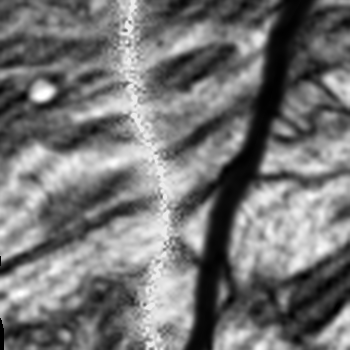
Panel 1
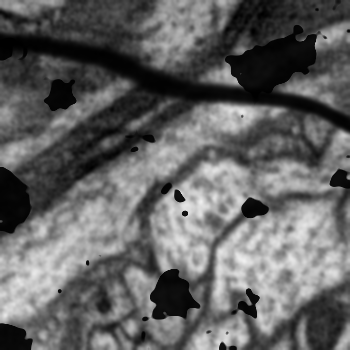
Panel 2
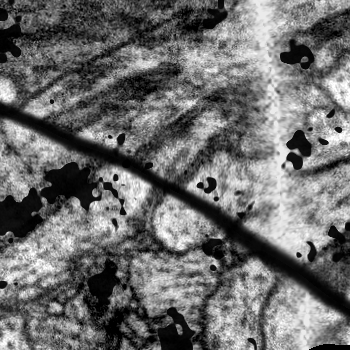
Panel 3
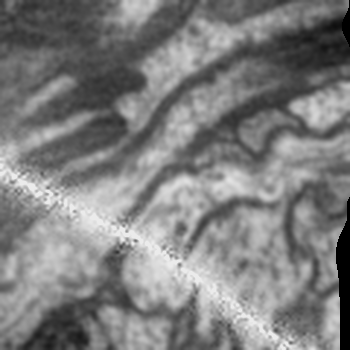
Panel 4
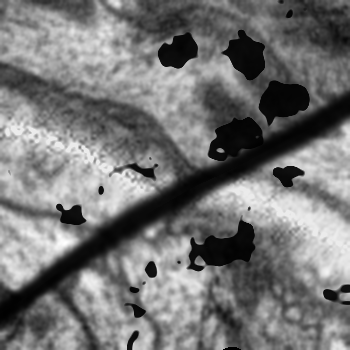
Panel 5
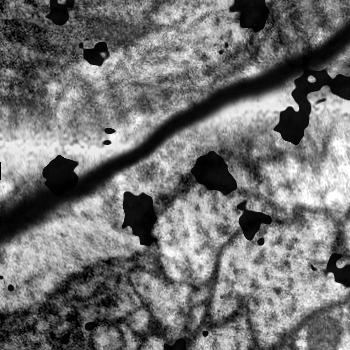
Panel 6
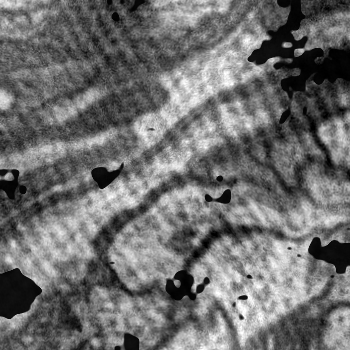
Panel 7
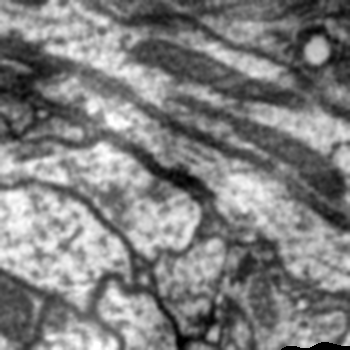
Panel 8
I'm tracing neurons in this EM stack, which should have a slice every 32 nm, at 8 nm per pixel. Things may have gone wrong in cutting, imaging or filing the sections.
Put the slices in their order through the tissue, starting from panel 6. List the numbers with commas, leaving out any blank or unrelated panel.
6, 2, 4, 7, 8, 1, 3, 5

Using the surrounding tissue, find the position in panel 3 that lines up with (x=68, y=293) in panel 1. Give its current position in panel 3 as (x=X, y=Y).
(x=59, y=270)

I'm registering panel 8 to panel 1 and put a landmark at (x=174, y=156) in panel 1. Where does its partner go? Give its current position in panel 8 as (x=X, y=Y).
(x=193, y=138)

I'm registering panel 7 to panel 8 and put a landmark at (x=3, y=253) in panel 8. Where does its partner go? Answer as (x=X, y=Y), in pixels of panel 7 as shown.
(x=295, y=291)

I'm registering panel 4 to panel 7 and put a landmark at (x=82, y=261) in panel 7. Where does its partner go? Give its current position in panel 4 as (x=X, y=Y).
(x=89, y=277)

